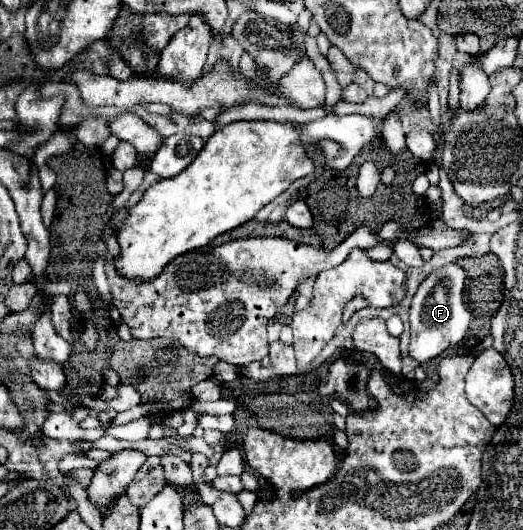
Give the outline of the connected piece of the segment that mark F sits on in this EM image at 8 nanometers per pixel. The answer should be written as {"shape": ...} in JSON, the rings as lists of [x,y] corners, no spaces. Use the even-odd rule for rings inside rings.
{"shape":[[[447,264],[431,272],[417,288],[409,310],[409,322],[411,322],[409,354],[419,364],[437,358],[443,350],[455,346],[465,336],[471,314],[463,304],[463,296],[461,296],[463,288],[465,288],[465,270],[457,264]]]}

